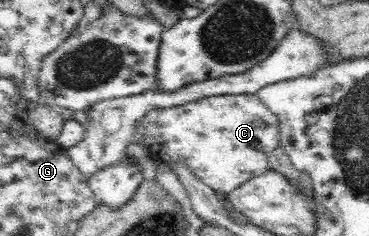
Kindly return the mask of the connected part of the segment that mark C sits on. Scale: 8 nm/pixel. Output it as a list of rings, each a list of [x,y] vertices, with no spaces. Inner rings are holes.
[[[256,94],[215,95],[187,102],[179,106],[168,106],[150,110],[136,124],[132,142],[144,144],[154,160],[169,164],[186,164],[199,179],[222,197],[229,195],[247,180],[264,174],[271,164],[267,157],[280,144],[279,121],[275,113]]]

